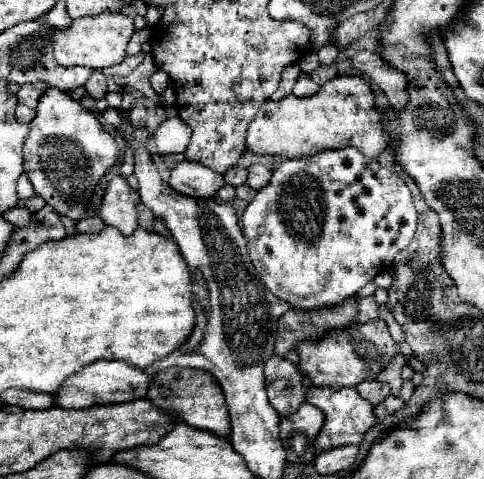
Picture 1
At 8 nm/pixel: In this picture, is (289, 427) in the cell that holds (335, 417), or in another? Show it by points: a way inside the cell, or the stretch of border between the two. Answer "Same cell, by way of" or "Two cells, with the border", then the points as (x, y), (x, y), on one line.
Two cells, with the border (305, 403), (313, 404), (314, 406), (321, 408), (322, 412), (324, 412), (325, 422), (314, 444), (318, 452)

